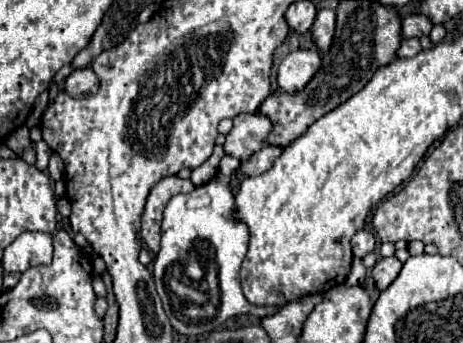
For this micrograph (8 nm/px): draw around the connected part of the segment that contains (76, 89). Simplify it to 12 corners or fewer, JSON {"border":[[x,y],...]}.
{"border":[[91,68],[73,70],[65,80],[71,98],[99,90],[99,78]]}

